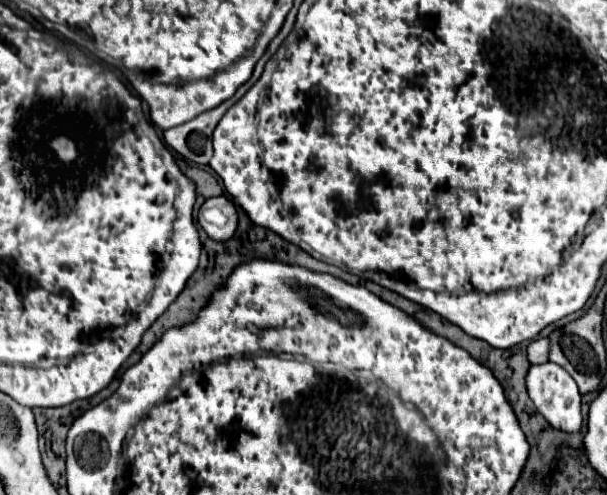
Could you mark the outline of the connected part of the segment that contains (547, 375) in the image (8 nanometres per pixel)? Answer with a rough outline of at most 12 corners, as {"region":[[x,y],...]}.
{"region":[[555,363],[525,377],[537,411],[565,433],[581,429],[581,393]]}

